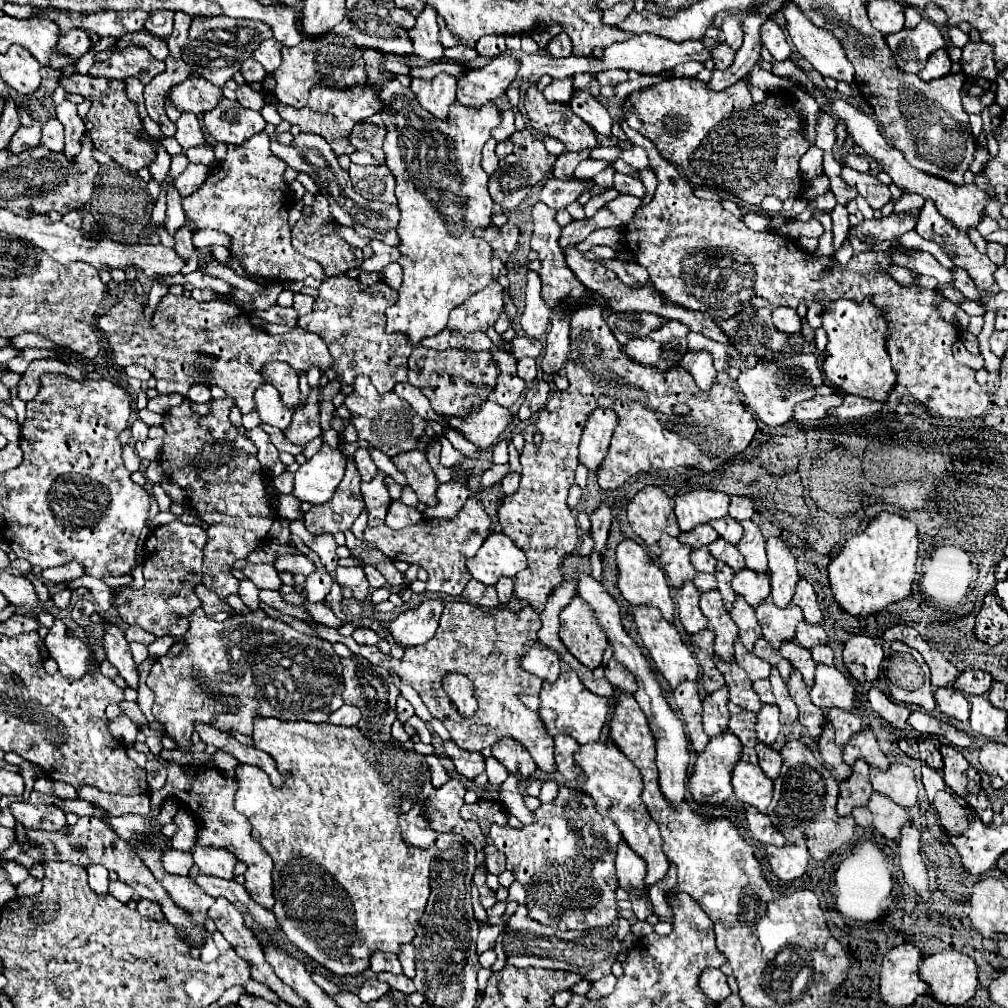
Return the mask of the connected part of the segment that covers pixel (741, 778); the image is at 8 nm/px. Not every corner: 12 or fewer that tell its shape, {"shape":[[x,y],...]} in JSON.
{"shape":[[740,761],[732,773],[738,801],[766,813],[772,781]]}

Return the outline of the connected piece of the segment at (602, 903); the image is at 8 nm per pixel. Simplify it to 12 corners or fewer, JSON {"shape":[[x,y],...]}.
{"shape":[[560,787],[524,829],[490,827],[558,931],[618,917],[622,835],[592,797]]}

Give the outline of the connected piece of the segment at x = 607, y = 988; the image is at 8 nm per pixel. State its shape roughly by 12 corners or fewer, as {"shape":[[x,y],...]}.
{"shape":[[606,975],[592,983],[586,993],[588,999],[600,999],[608,995],[616,977]]}

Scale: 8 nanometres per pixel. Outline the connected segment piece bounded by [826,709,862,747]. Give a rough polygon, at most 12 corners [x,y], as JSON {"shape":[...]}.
{"shape":[[830,709],[826,717],[836,729],[836,745],[844,747],[862,729],[856,713]]}

